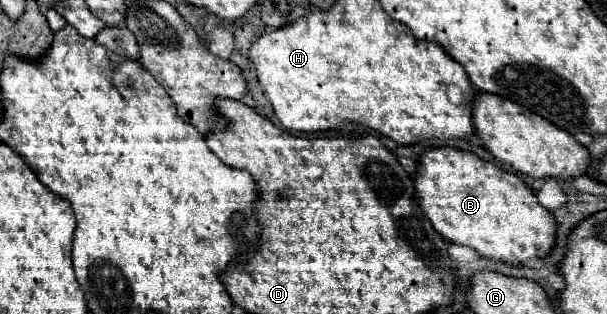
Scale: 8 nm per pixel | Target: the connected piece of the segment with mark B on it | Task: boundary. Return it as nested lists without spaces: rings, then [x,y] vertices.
[[[433,148],[421,156],[417,174],[415,174],[417,202],[425,210],[433,228],[449,242],[459,246],[473,248],[481,258],[491,262],[503,262],[511,266],[521,266],[531,258],[545,258],[555,246],[557,238],[557,220],[553,214],[543,208],[535,192],[515,174],[501,170],[499,166],[481,160],[473,152],[457,148]]]

